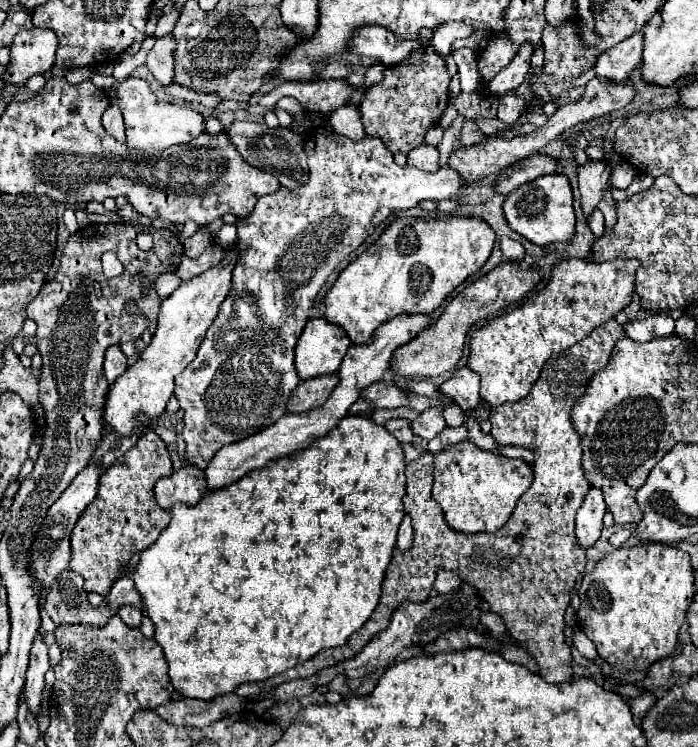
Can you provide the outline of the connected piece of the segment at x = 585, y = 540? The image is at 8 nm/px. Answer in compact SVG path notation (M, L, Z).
M591 488L577 510L575 516L575 536L581 548L589 548L601 536L603 530L603 514L605 514L605 500L599 488Z

